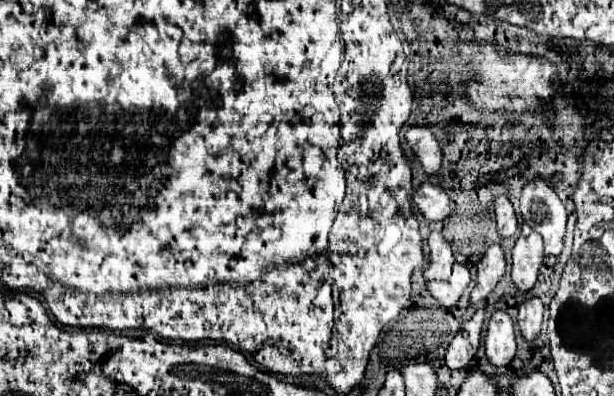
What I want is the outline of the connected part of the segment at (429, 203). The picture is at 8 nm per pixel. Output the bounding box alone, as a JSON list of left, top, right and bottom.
[413,183,449,221]

